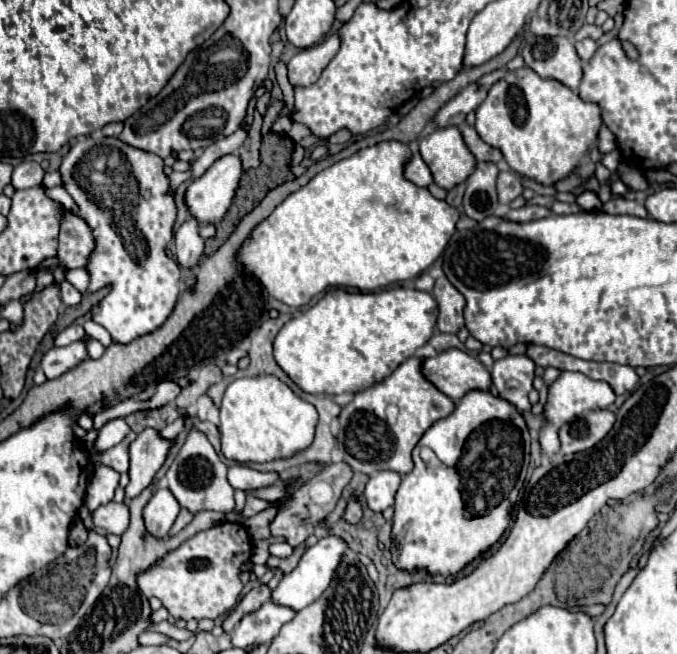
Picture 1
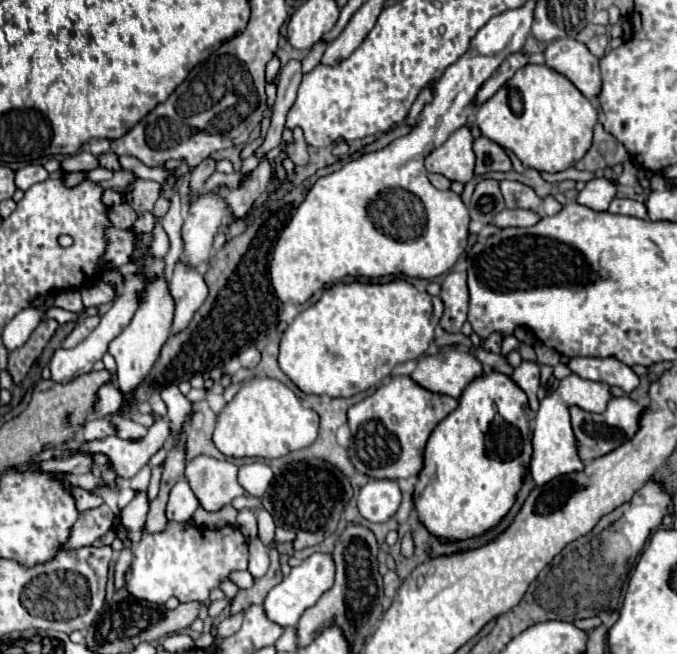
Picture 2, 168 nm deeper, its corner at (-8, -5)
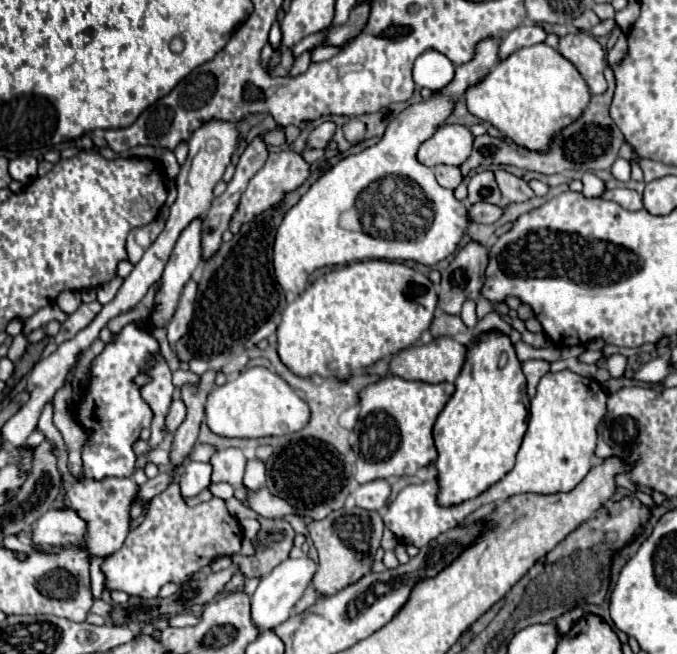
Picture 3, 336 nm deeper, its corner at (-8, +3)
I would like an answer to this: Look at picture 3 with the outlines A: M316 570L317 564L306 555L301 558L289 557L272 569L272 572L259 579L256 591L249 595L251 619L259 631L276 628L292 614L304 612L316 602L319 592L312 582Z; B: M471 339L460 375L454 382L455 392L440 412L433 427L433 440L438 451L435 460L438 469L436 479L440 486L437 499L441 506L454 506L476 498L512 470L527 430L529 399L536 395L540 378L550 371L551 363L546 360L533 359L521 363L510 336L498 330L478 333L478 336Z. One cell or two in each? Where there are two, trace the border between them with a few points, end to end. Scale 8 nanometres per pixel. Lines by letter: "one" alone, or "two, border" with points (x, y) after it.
A: two, border (311, 582), (305, 587), (303, 594), (295, 602), (292, 609), (293, 613)
B: two, border (522, 363), (522, 372), (526, 380), (526, 395), (529, 398)

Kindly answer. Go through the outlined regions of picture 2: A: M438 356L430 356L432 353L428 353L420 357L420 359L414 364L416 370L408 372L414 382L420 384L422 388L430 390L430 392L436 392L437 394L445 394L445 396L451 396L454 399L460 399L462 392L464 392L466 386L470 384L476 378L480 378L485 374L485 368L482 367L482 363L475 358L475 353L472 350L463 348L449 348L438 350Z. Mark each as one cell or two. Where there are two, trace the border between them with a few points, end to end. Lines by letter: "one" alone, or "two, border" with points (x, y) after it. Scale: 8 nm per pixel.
A: one

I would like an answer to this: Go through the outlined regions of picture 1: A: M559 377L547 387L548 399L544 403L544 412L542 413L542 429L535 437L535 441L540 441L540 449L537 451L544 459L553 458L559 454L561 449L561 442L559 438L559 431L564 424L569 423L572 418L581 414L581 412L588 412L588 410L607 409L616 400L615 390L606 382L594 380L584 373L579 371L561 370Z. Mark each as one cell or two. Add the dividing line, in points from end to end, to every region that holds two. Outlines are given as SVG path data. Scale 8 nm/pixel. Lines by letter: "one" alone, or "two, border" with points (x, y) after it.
A: one

